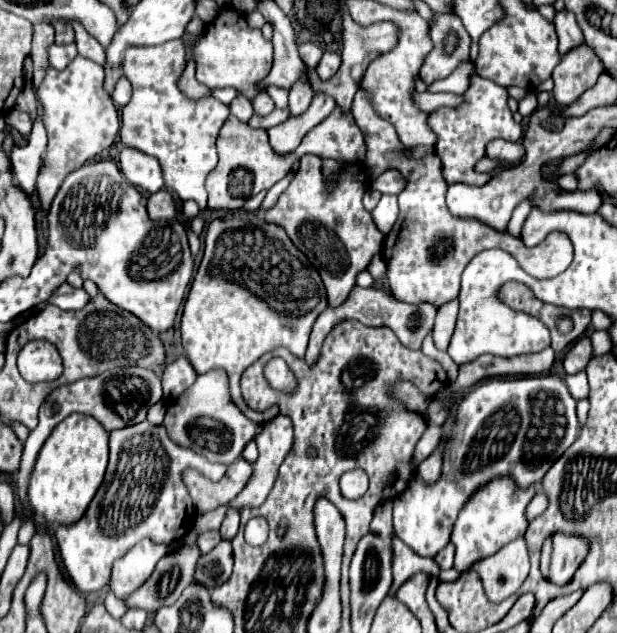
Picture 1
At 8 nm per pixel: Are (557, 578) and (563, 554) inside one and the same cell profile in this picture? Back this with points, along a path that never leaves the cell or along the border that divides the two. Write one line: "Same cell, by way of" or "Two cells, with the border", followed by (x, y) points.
Same cell, by way of (556, 570)

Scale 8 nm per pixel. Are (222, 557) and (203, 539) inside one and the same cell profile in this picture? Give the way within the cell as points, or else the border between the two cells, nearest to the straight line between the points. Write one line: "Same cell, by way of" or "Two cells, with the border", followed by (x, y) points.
Two cells, with the border (201, 555), (206, 555), (208, 554), (208, 552), (211, 552), (223, 539)

